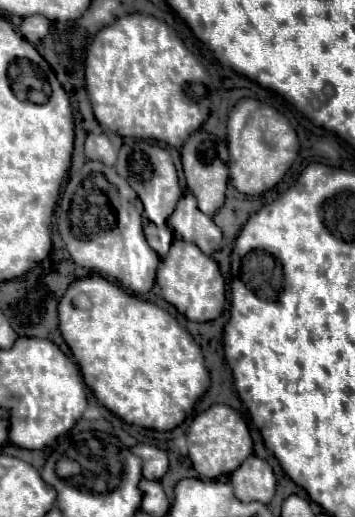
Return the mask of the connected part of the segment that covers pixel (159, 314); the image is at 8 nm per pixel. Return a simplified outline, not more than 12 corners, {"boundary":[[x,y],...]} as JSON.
{"boundary":[[101,276],[59,330],[95,398],[173,430],[209,388],[199,344]]}

